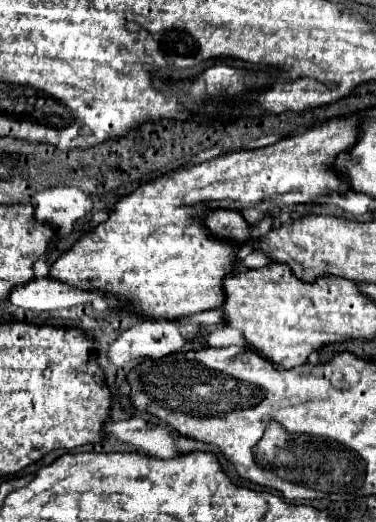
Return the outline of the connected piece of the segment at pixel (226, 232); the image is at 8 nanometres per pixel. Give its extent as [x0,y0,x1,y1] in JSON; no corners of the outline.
[207,210,251,242]

